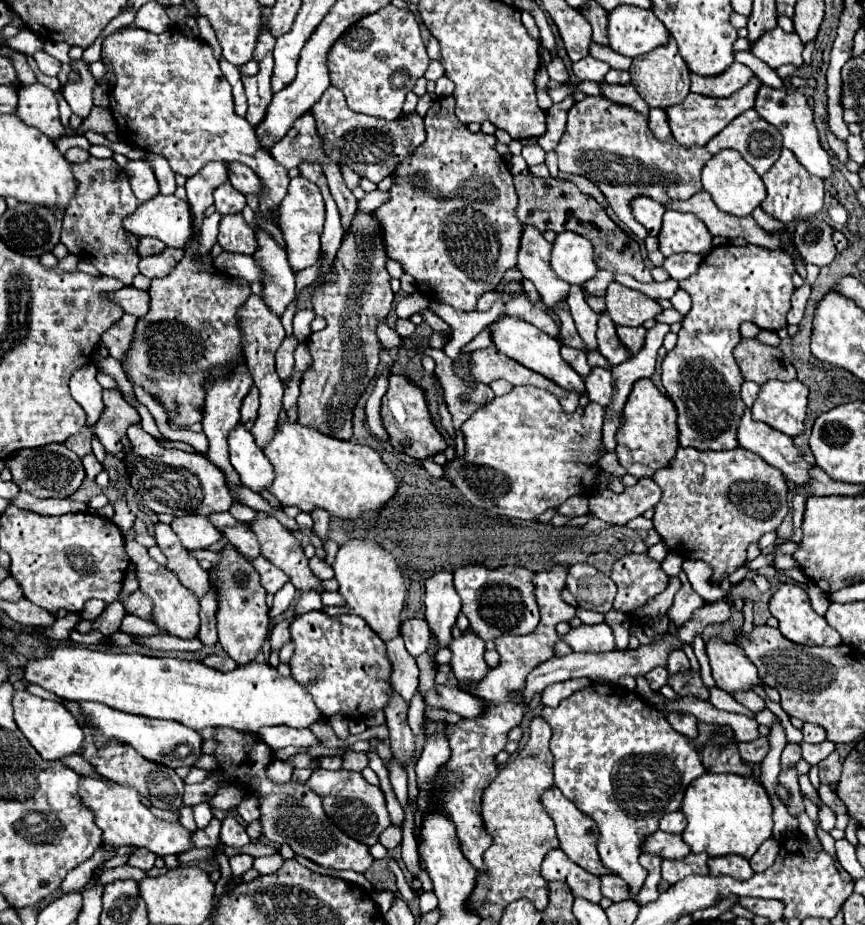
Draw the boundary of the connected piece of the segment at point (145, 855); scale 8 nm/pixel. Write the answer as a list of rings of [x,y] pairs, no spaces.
[[[141,848],[137,854],[133,854],[133,856],[127,860],[127,864],[129,864],[129,866],[135,866],[135,868],[141,868],[141,870],[151,870],[155,858],[157,858],[157,854]]]

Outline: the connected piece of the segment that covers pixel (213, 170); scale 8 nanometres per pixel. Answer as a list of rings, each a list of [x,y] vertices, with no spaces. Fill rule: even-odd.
[[[209,162],[201,172],[187,178],[187,202],[193,210],[195,232],[199,232],[203,222],[203,212],[213,204],[213,190],[229,180],[229,164],[227,162]]]

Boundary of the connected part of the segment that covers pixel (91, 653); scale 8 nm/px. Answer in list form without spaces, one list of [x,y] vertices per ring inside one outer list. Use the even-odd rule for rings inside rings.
[[[59,644],[49,648],[43,660],[29,660],[23,676],[31,684],[39,684],[41,688],[57,694],[63,700],[75,702],[101,702],[109,708],[117,708],[119,712],[129,712],[147,718],[163,718],[177,720],[193,730],[203,730],[207,726],[213,728],[235,728],[245,732],[257,732],[261,726],[279,726],[287,724],[293,728],[309,728],[315,720],[321,718],[311,694],[303,684],[297,684],[291,676],[281,678],[275,668],[269,664],[251,662],[245,666],[237,666],[231,672],[217,672],[203,662],[189,662],[177,658],[157,658],[157,656],[141,656],[141,654],[115,654],[111,650],[89,648],[89,646],[73,646]]]

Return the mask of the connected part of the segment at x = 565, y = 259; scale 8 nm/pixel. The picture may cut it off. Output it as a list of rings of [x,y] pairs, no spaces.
[[[559,232],[551,250],[551,268],[569,284],[583,284],[595,276],[593,246],[575,232]]]

